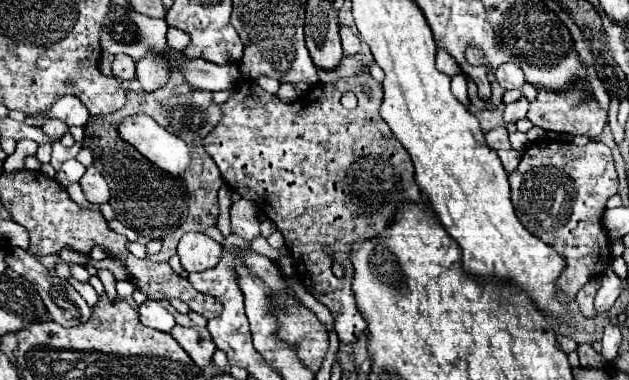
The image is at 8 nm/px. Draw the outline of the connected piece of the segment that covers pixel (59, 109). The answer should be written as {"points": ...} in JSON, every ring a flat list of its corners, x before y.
{"points":[[62,96,50,110,34,116,38,124,44,124,48,118,58,118,68,126,84,126,90,118,88,108,76,96]]}

